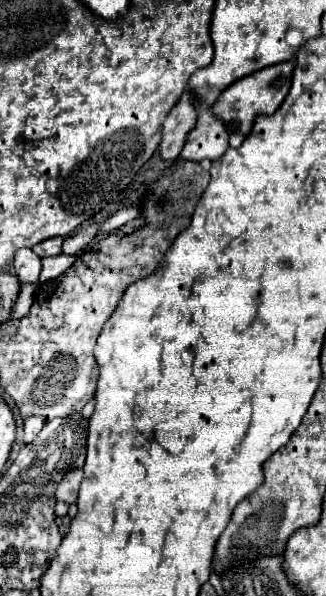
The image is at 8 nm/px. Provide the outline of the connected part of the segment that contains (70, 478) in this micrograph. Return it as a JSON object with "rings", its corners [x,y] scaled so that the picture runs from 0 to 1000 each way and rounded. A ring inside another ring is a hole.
{"rings":[[[230,787],[230,790],[212,790],[199,797],[199,804],[181,810],[175,824],[169,824],[169,834],[181,841],[199,841],[206,847],[224,847],[236,841],[236,824],[242,824],[242,814],[255,807],[255,787]]]}

